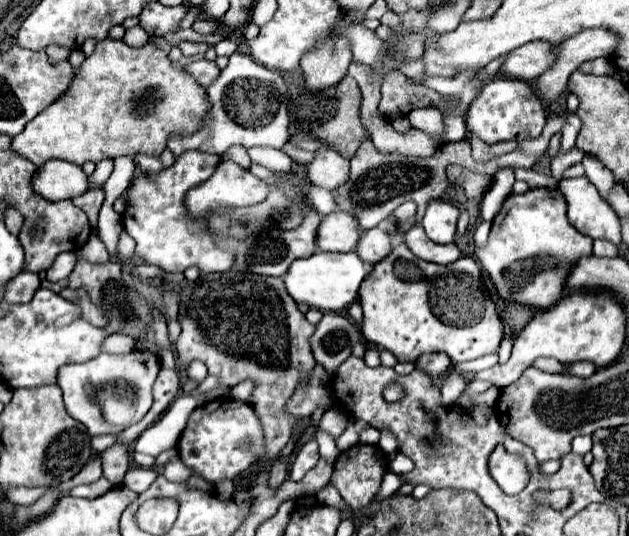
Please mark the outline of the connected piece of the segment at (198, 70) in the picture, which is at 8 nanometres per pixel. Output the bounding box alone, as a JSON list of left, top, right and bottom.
[185,59,221,87]

